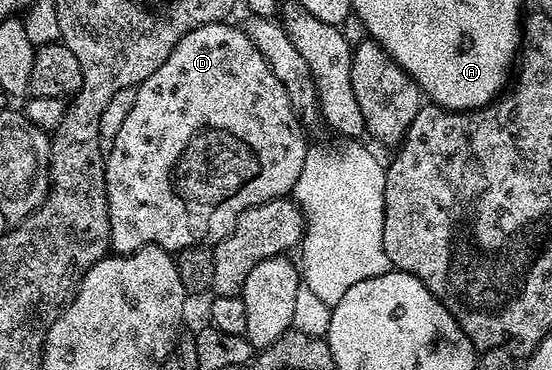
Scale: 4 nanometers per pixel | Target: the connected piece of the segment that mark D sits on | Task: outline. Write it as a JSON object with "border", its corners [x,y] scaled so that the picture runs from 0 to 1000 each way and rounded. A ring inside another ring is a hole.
{"border":[[[420,62],[393,68],[366,68],[342,84],[313,127],[306,159],[270,203],[270,214],[257,219],[245,241],[241,300],[219,332],[219,354],[199,384],[187,438],[187,470],[194,497],[194,589],[201,616],[201,673],[210,686],[228,689],[257,673],[261,662],[284,662],[290,673],[322,678],[339,673],[346,662],[370,657],[395,657],[408,649],[426,614],[426,600],[446,578],[449,565],[464,554],[482,554],[486,543],[513,538],[533,514],[538,473],[545,473],[545,451],[553,451],[553,419],[560,400],[556,370],[549,362],[551,330],[527,276],[527,259],[516,246],[509,214],[495,203],[495,192],[466,138],[466,127],[451,105],[451,95],[438,76]]]}

